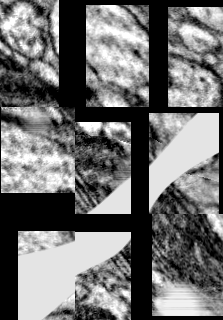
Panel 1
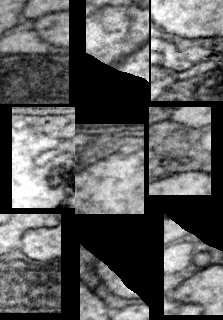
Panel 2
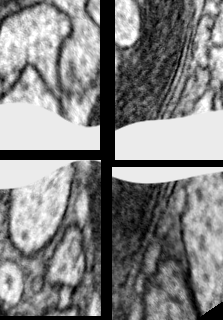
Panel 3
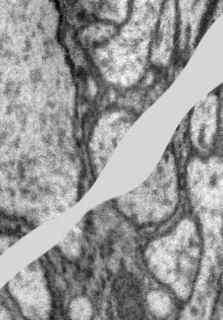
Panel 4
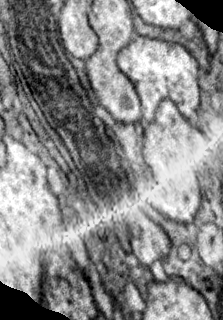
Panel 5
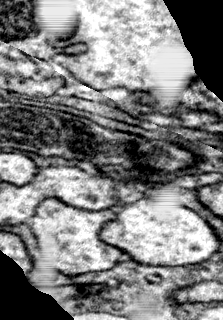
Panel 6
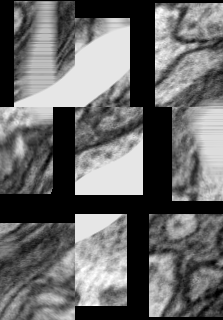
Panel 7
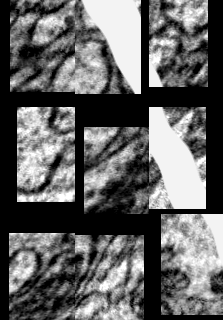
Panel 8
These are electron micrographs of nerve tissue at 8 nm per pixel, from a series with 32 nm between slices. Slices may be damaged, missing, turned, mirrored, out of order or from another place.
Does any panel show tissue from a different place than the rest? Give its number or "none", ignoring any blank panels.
4

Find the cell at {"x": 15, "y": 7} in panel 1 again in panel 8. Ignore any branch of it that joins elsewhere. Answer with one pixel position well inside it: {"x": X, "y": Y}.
{"x": 156, "y": 53}

